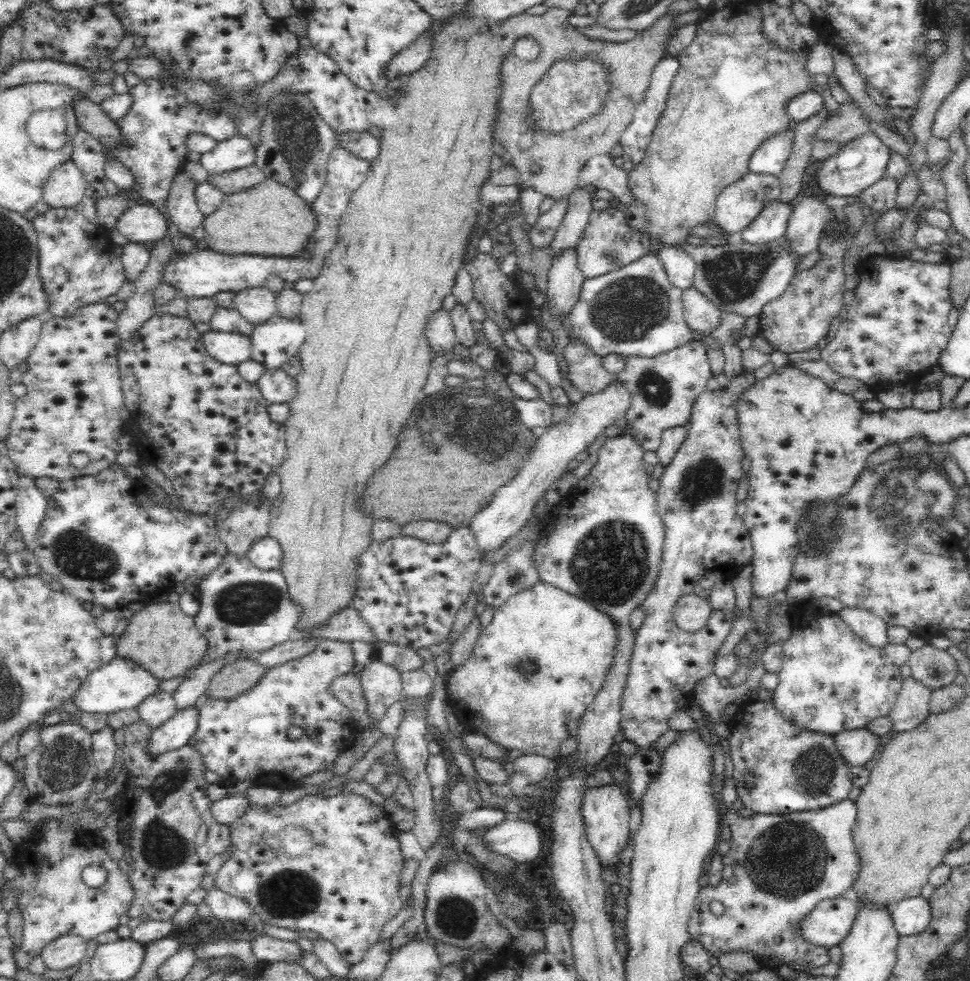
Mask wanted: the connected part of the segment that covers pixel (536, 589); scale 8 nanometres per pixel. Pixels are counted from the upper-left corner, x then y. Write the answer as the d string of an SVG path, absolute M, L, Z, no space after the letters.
M536 582L530 588L514 594L505 604L496 609L493 617L490 625L481 630L470 658L448 677L447 690L454 712L459 715L462 724L470 731L483 734L504 749L516 748L524 754L539 754L551 760L559 759L562 742L570 736L576 736L582 716L598 694L606 669L610 666L613 657L613 648L616 646L616 626L603 612L594 609L586 601L542 582Z

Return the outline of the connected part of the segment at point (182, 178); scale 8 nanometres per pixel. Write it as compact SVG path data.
M181 170L170 187L163 211L176 236L190 237L203 224L205 215L199 210L193 193L196 185Z

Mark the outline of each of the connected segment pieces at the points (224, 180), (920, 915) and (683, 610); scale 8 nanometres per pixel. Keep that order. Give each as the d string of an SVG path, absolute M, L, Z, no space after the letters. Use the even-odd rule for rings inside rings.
M252 163L244 168L237 168L230 172L216 174L216 176L208 176L207 180L212 181L214 185L218 185L227 195L256 186L256 184L264 182L264 179L264 172Z
M920 895L899 900L890 907L891 919L899 936L922 932L930 922L928 901Z
M678 596L674 604L672 619L678 629L694 633L705 628L712 610L712 604L707 598Z

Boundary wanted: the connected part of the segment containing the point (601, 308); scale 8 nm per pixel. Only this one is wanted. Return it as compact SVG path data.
M648 253L622 268L585 279L579 299L572 307L570 319L579 342L588 345L600 357L617 352L624 358L630 356L651 358L694 338L683 319L683 308L683 290L669 281L657 255Z

